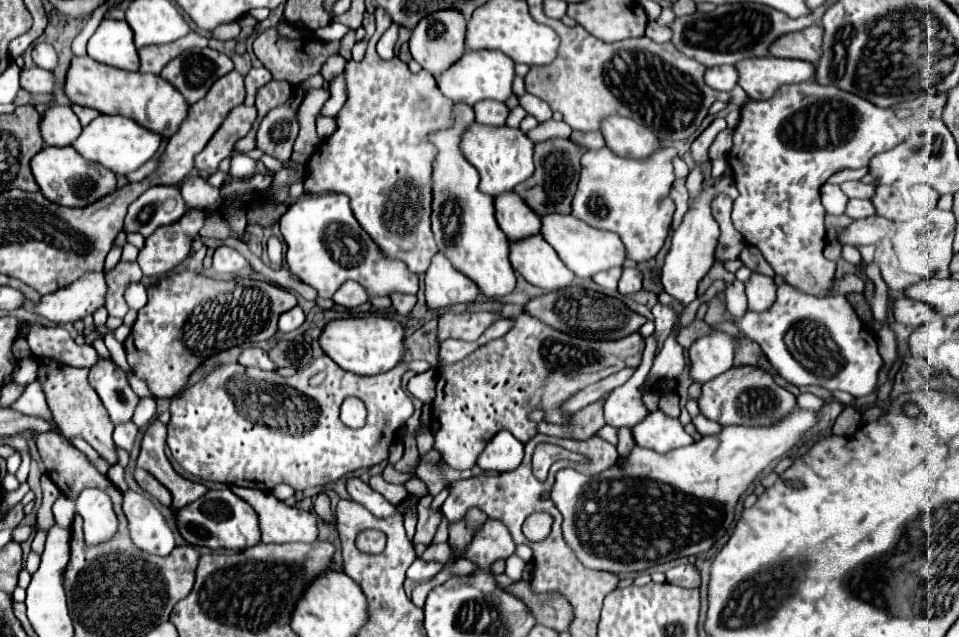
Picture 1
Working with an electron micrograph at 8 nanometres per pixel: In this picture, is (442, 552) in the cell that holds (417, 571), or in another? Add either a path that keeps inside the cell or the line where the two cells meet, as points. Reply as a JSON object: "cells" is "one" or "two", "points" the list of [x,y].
{"cells":"two","points":[[421,558],[424,561],[435,561],[436,563],[441,563],[443,566]]}

